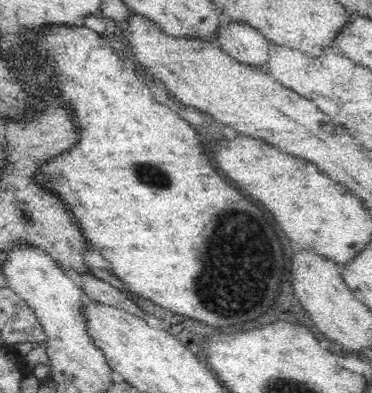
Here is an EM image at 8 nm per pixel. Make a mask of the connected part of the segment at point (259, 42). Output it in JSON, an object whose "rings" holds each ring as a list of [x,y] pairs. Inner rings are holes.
{"rings":[[[228,19],[218,26],[219,47],[236,61],[267,69],[268,39],[254,27]]]}

